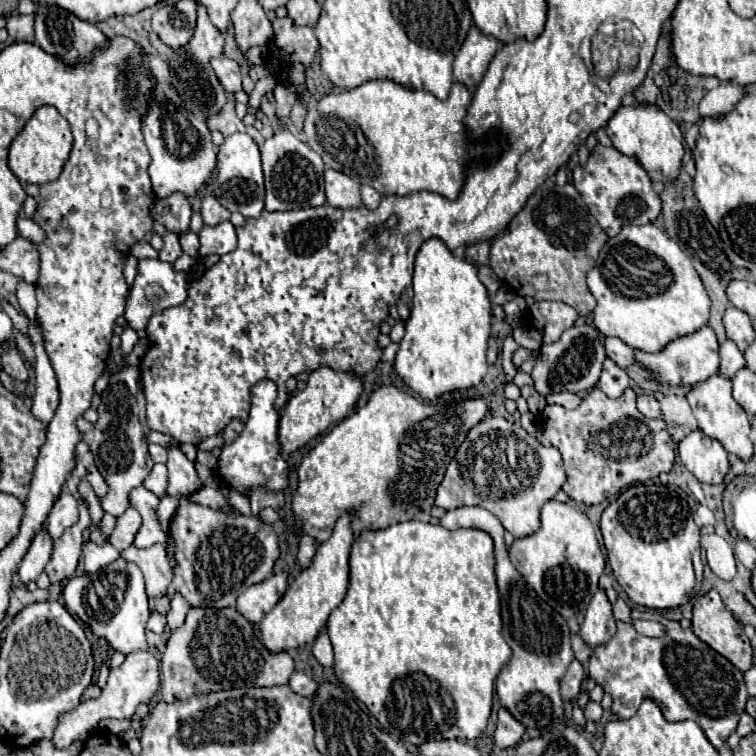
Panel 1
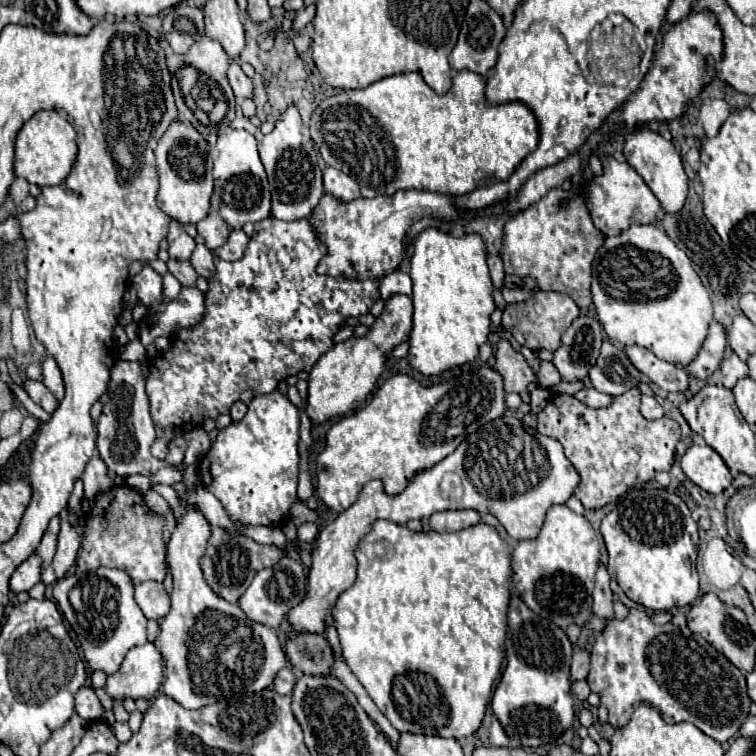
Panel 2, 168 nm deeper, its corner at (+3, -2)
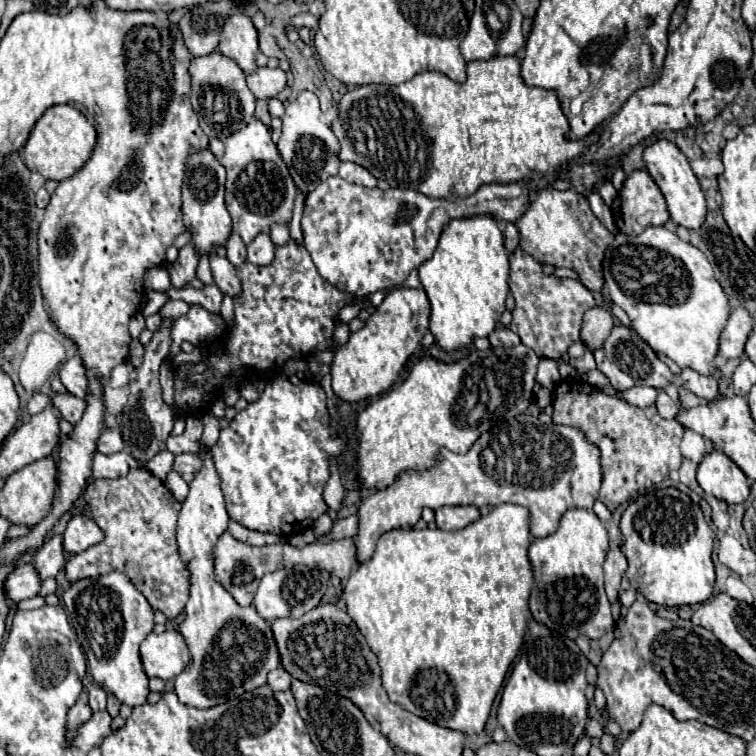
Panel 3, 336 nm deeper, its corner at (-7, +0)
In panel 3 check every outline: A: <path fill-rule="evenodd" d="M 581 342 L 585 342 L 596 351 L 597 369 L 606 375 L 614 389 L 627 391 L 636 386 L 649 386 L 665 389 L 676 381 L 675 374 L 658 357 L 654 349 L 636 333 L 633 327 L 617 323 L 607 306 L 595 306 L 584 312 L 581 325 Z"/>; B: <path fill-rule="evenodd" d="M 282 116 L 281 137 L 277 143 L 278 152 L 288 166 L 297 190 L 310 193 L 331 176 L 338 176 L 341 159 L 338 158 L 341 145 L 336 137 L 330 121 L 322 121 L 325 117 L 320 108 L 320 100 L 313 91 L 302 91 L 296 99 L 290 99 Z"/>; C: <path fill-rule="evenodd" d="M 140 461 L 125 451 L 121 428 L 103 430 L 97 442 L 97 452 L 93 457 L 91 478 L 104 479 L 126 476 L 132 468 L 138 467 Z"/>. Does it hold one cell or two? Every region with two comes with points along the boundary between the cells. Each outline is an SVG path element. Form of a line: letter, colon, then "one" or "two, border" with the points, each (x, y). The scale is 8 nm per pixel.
A: two, border (616, 321), (601, 346), (596, 349)
B: one
C: two, border (124, 450), (119, 450), (112, 454), (97, 452)

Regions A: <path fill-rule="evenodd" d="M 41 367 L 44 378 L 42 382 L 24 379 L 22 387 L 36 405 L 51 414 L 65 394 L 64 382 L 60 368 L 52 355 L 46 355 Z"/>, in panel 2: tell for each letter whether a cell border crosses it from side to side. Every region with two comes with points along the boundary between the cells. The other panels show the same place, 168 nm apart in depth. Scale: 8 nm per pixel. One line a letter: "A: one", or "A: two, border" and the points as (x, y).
A: two, border (40, 382), (49, 391), (58, 400)

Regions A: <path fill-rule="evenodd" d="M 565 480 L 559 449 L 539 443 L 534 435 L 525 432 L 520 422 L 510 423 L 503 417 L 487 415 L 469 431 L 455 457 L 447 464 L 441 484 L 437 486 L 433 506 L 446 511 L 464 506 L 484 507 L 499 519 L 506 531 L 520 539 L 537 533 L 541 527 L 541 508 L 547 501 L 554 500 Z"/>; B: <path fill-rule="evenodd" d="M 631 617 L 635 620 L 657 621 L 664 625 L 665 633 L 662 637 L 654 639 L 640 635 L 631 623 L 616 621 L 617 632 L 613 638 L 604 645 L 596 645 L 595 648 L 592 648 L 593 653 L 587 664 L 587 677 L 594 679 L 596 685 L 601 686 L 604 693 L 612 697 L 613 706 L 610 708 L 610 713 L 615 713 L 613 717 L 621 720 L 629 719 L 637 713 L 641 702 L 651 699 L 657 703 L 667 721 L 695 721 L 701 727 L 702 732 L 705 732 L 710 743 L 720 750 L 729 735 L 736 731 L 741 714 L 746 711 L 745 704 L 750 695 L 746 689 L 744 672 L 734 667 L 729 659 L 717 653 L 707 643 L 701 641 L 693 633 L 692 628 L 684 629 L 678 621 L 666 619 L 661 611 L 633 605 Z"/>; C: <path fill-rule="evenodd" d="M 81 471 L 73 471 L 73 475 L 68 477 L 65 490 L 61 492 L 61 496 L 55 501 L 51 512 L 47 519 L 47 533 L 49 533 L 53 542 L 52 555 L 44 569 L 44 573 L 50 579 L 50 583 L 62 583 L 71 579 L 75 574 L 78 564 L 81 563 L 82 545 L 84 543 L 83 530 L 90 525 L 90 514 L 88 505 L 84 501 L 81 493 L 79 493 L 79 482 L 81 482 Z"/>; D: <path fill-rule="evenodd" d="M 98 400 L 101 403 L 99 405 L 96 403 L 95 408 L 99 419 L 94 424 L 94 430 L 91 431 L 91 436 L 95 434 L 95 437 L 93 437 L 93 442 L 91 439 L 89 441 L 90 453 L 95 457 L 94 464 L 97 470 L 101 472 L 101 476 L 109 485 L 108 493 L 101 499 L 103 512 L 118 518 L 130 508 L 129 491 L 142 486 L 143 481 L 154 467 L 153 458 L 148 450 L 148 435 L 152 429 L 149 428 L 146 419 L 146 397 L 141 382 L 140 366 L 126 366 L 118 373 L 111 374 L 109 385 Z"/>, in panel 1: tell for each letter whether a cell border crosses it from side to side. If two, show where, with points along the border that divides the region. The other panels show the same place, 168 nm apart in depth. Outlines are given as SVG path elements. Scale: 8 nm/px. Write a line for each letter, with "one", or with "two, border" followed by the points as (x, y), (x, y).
A: one
B: one
C: two, border (65, 488), (76, 501), (79, 513), (78, 519), (54, 540)
D: one

